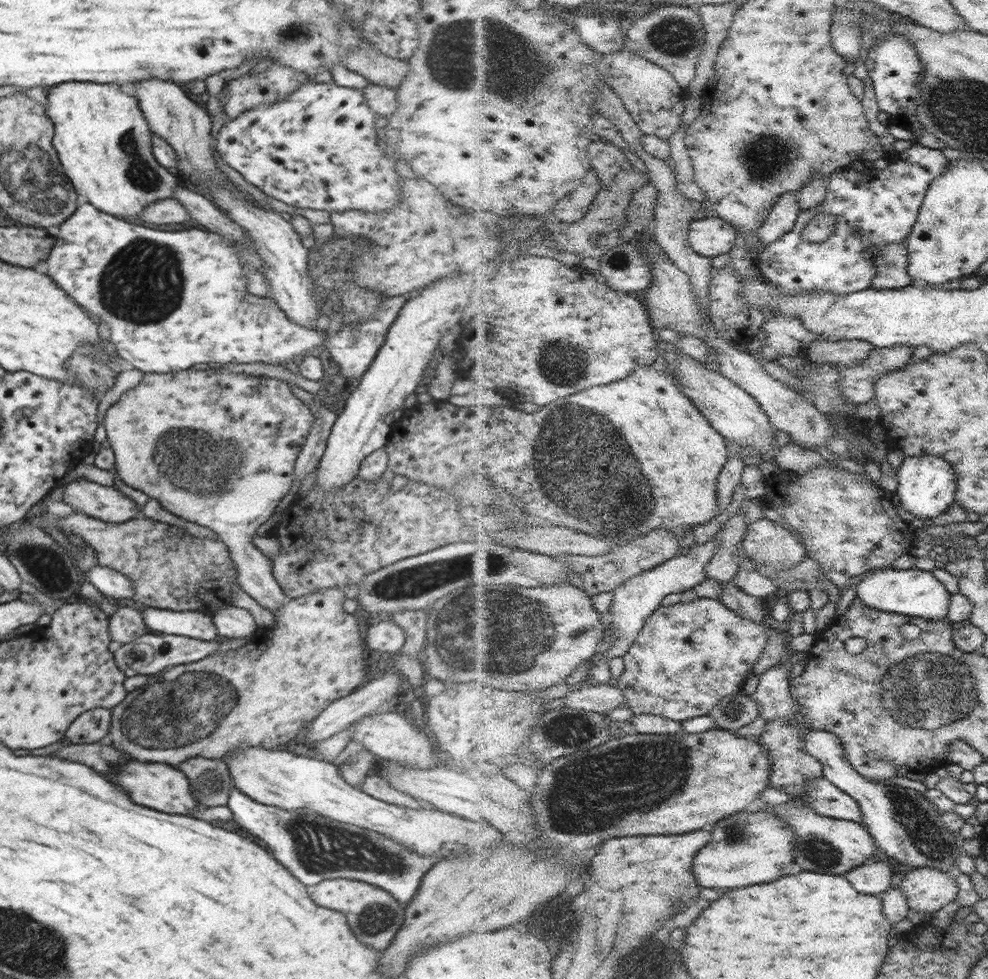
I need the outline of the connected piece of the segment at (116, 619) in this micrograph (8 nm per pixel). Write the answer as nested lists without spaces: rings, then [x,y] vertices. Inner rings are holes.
[[[118,607],[109,617],[109,633],[114,641],[126,644],[146,635],[148,627],[143,614],[136,608]]]

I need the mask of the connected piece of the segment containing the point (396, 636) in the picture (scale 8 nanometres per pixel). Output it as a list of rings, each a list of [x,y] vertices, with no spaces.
[[[376,619],[369,626],[364,639],[372,650],[381,651],[385,656],[398,654],[407,646],[404,629],[392,621]]]

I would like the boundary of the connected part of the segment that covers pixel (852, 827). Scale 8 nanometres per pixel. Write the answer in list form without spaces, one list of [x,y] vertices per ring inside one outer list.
[[[806,800],[789,802],[785,805],[760,807],[779,814],[791,824],[796,833],[796,864],[800,864],[804,871],[821,872],[831,875],[846,875],[865,862],[874,859],[874,854],[880,852],[877,841],[867,825],[853,820],[831,817],[818,813]]]

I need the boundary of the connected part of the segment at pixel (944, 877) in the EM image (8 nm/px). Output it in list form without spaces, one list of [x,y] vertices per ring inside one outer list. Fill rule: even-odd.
[[[908,868],[908,873],[906,873],[905,877],[900,888],[906,891],[911,904],[910,908],[929,916],[955,900],[959,895],[959,890],[961,890],[952,872],[942,872],[937,868]]]

